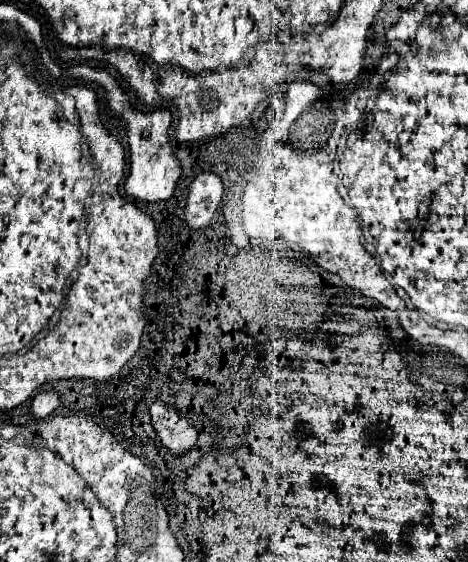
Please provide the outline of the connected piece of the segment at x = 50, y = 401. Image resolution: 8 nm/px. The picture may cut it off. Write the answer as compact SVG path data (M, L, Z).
M39 392L31 402L31 416L45 418L59 406L59 394L57 392Z

